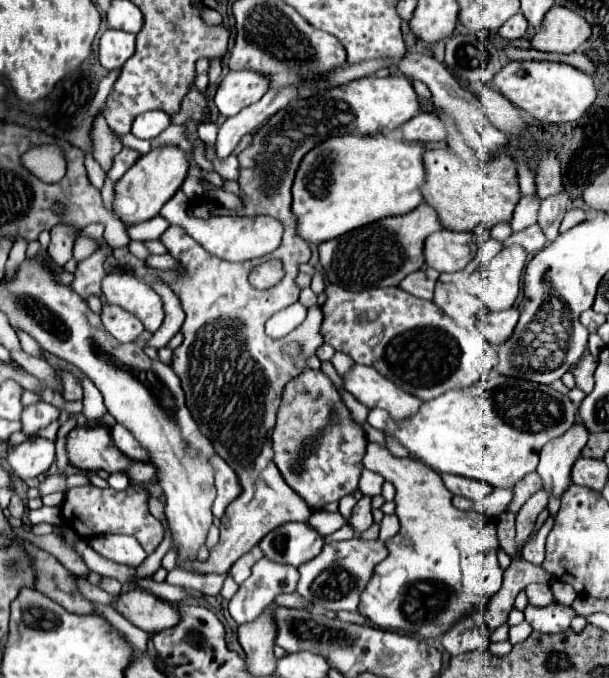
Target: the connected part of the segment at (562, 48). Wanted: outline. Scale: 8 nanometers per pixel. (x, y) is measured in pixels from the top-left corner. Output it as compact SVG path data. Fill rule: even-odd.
M556 5L546 13L540 31L532 39L532 47L546 53L574 53L590 35L592 25L580 13Z

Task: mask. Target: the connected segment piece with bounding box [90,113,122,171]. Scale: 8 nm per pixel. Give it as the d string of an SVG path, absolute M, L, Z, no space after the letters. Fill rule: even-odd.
M98 113L94 117L92 129L90 129L90 139L92 139L92 155L94 155L94 159L100 163L100 167L104 171L108 171L112 167L114 157L120 153L122 143L112 133L112 129L108 127L108 123L106 123L102 113Z

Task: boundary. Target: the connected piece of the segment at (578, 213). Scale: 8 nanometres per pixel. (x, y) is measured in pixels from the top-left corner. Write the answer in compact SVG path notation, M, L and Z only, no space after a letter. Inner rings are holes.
M582 209L566 211L566 215L564 215L564 219L562 219L562 225L560 225L560 233L564 233L564 231L568 231L570 227L574 227L574 225L582 223L586 217L588 217L588 215L586 215Z

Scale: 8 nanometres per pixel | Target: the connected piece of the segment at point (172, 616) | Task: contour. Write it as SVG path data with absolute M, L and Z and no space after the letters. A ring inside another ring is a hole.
M130 589L118 595L114 609L146 633L164 631L180 621L180 611L176 605L160 601L158 597L142 589Z

